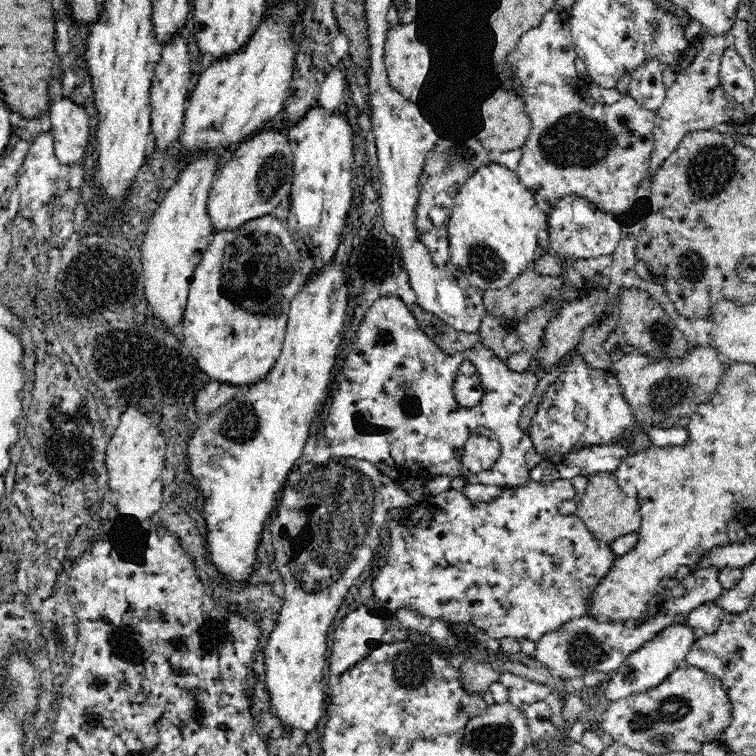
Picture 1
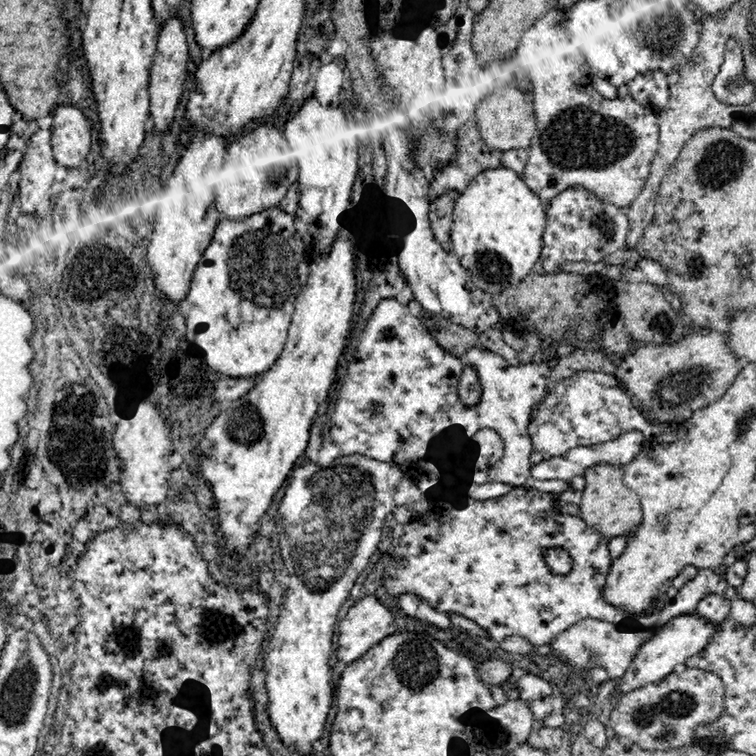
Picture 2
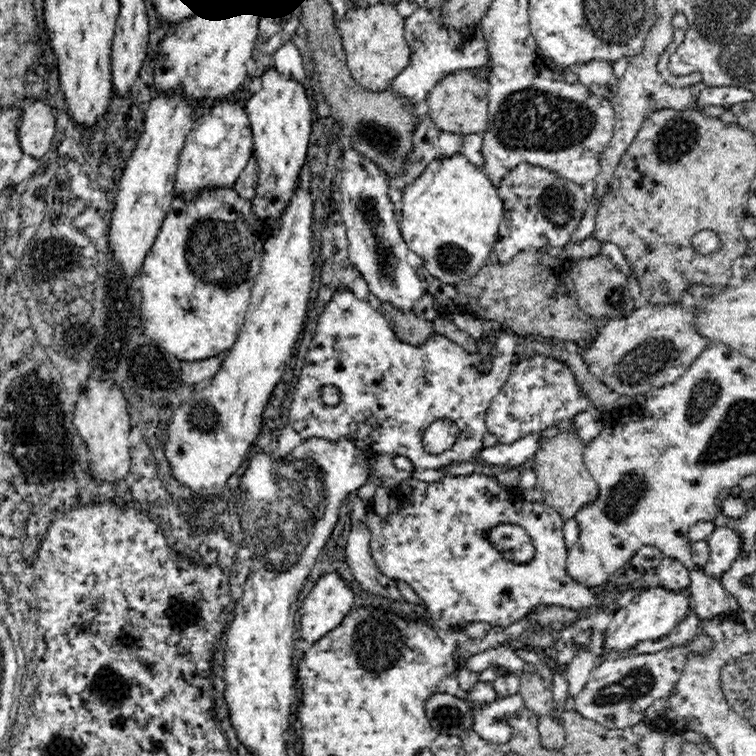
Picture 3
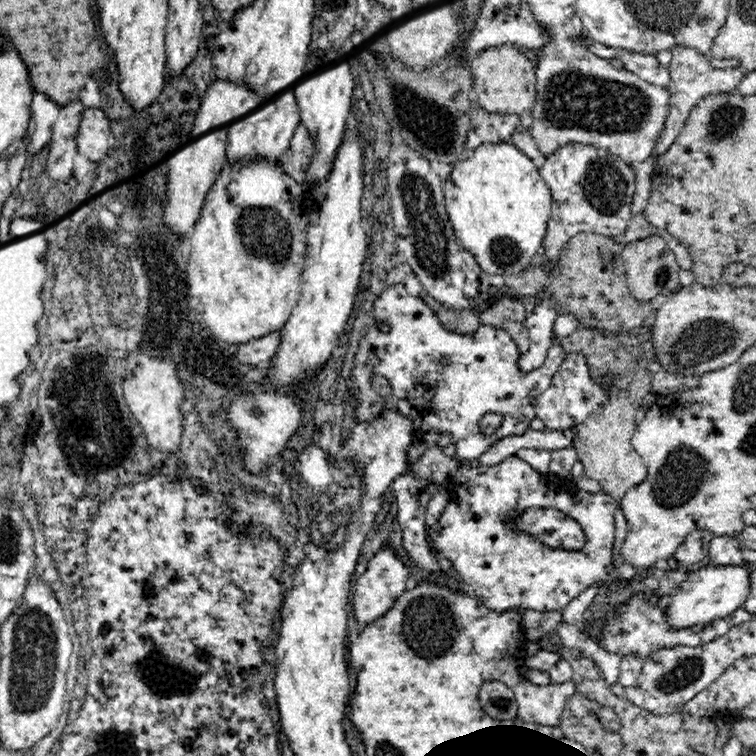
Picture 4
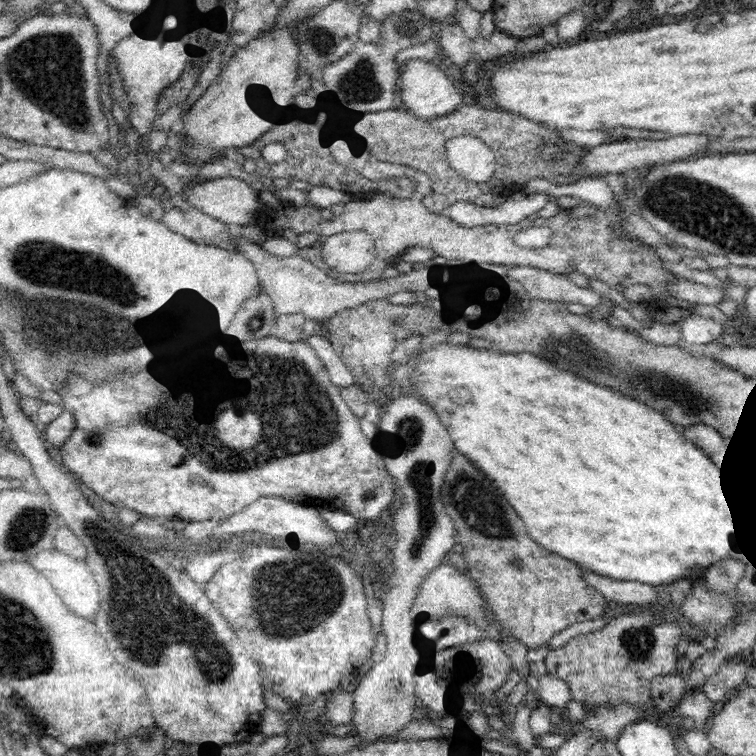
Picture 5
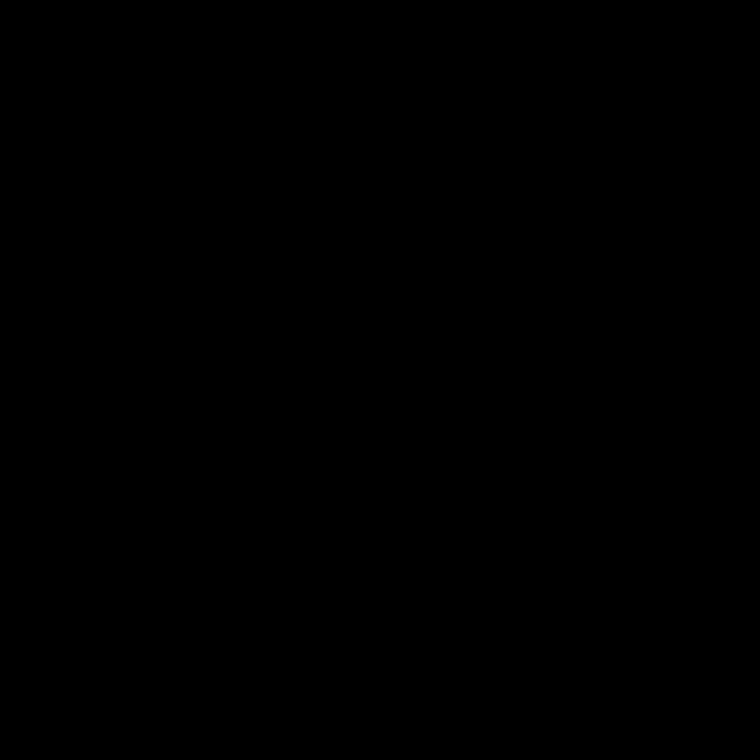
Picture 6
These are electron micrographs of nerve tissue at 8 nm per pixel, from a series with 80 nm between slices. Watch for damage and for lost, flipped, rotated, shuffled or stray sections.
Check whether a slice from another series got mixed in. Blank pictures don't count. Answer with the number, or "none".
5

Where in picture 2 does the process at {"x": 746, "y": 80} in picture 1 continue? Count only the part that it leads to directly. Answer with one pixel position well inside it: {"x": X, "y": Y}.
{"x": 730, "y": 87}

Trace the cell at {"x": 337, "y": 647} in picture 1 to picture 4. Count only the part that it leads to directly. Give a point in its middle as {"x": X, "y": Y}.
{"x": 377, "y": 591}

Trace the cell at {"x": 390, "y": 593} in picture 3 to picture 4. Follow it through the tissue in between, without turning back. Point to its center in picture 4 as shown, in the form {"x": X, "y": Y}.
{"x": 413, "y": 494}

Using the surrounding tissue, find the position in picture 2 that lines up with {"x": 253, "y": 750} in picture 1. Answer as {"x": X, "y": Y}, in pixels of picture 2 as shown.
{"x": 258, "y": 748}

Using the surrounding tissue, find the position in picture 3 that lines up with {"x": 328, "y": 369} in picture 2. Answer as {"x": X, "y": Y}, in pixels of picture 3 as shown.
{"x": 284, "y": 356}

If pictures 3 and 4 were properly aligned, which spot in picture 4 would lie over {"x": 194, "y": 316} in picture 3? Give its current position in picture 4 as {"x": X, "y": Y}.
{"x": 242, "y": 303}

